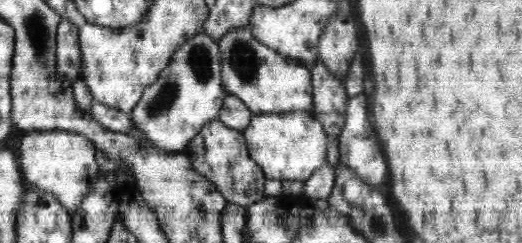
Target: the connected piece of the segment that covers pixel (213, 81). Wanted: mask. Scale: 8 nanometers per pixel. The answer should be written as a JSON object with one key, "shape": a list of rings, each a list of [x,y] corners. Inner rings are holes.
{"shape":[[[204,32],[187,38],[179,50],[171,56],[171,62],[161,71],[157,80],[144,90],[139,102],[130,112],[132,124],[147,137],[147,141],[164,153],[182,153],[188,147],[199,131],[207,123],[217,118],[223,108],[226,91],[222,82],[220,50],[218,41],[209,38]]]}

